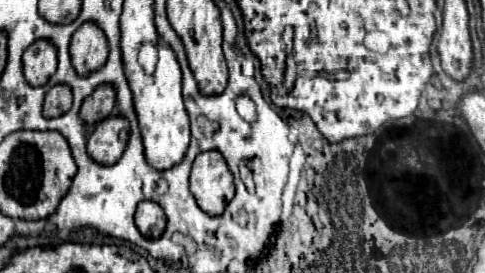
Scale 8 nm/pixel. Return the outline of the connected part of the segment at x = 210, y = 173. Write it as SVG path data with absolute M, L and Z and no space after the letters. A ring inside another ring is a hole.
M203 151L191 169L191 193L209 215L221 215L235 195L233 175L219 151Z

